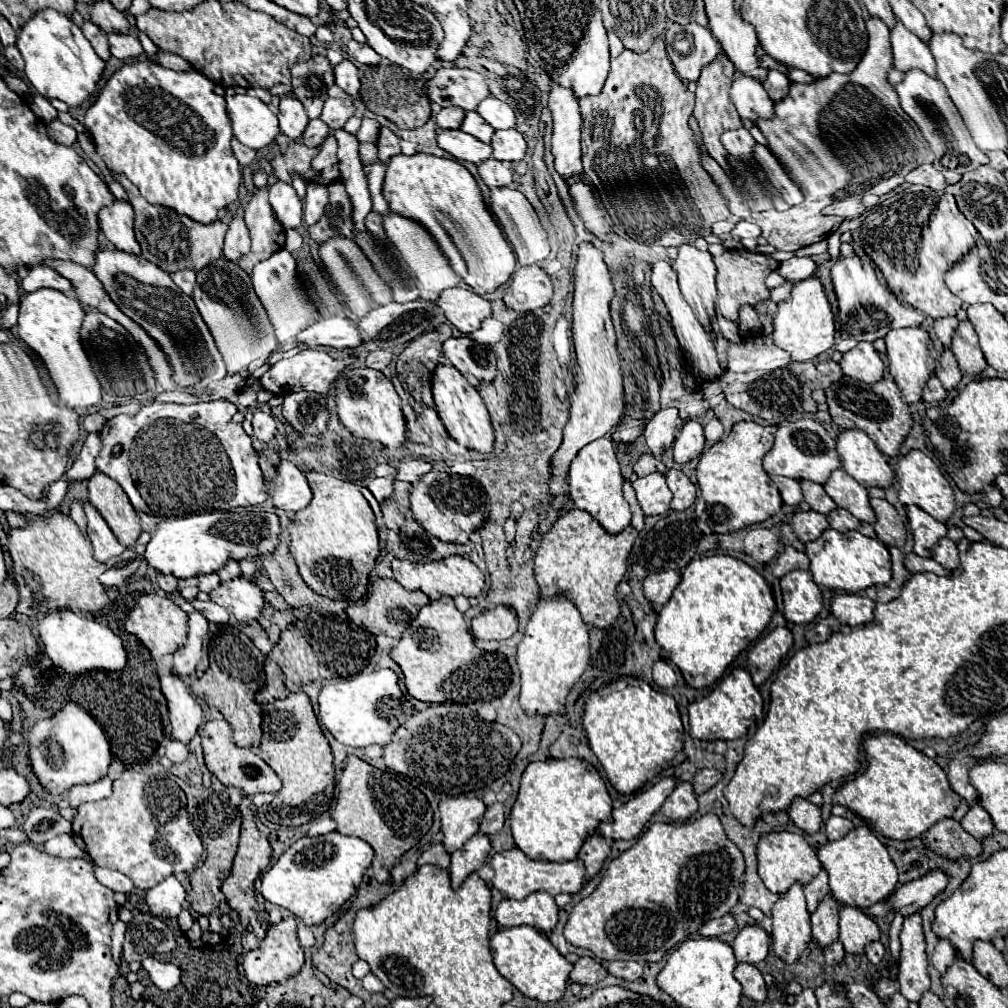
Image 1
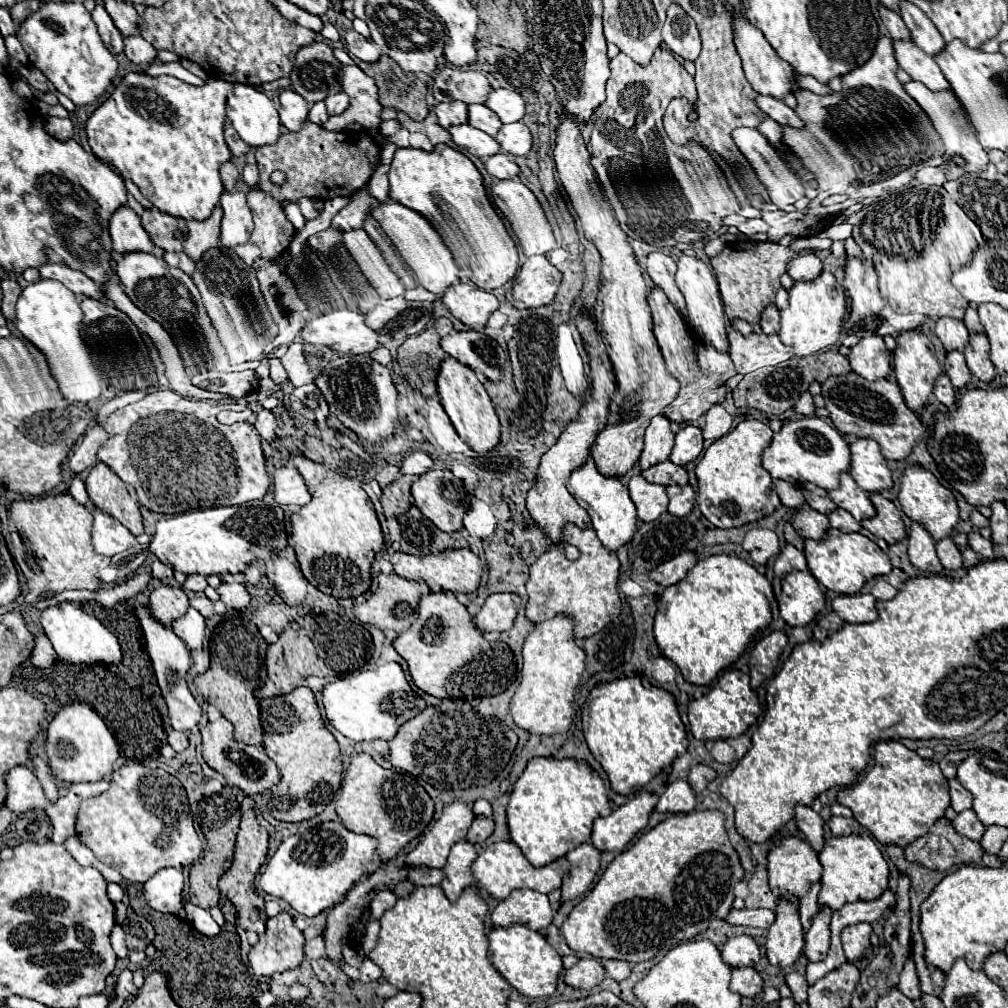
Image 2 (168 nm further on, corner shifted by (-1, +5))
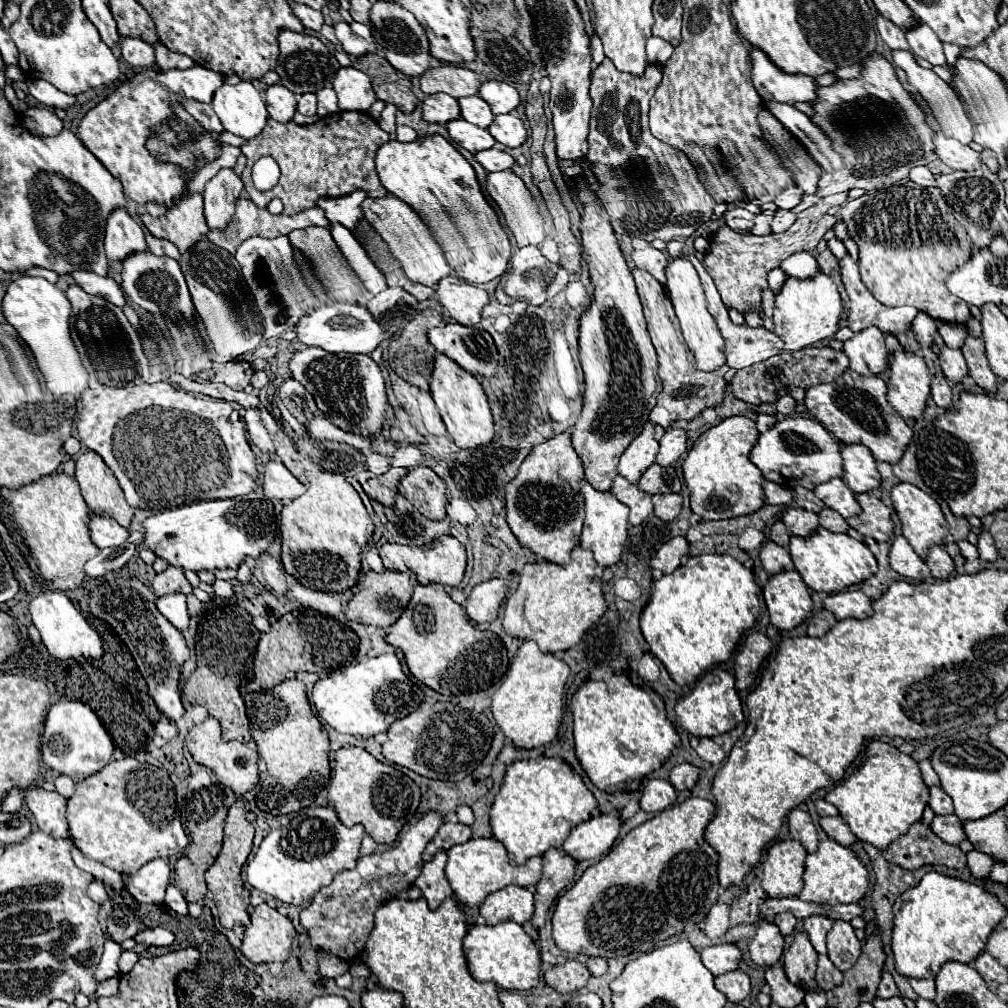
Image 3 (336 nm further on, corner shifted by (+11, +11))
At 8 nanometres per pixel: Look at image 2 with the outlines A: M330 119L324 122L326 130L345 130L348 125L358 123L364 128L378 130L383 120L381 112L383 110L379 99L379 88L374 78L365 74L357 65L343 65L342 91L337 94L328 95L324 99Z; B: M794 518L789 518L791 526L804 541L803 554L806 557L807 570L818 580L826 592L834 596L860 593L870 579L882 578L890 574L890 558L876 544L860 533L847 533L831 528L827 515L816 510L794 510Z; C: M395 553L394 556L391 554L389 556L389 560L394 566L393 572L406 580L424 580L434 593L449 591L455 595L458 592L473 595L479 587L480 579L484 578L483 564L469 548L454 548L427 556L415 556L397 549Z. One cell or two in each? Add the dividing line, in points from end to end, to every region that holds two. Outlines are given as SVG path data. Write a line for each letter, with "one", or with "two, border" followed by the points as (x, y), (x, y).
A: two, border (342, 90), (348, 97), (347, 107), (341, 113), (330, 118)
B: two, border (830, 528), (819, 539), (805, 539)
C: one

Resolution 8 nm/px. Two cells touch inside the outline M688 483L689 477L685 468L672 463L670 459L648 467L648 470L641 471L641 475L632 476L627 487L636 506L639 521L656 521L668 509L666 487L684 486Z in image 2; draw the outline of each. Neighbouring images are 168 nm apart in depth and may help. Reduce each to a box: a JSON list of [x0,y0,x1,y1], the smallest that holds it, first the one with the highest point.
[[641,459,689,487],[627,475,669,523]]

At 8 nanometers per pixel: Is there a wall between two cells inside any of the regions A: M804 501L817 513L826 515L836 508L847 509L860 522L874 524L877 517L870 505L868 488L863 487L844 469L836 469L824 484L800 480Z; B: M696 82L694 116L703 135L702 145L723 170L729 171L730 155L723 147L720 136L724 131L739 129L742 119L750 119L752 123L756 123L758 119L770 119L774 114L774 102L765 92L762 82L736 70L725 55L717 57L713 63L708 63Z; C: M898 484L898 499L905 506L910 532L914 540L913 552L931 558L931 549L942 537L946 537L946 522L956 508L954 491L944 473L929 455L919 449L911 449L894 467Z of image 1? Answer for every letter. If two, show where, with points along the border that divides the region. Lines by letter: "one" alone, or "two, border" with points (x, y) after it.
A: two, border (823, 484), (824, 491), (838, 507)
B: two, border (736, 70), (731, 77), (728, 95), (741, 120)
C: two, border (905, 506), (907, 504), (920, 506), (932, 517), (945, 524)

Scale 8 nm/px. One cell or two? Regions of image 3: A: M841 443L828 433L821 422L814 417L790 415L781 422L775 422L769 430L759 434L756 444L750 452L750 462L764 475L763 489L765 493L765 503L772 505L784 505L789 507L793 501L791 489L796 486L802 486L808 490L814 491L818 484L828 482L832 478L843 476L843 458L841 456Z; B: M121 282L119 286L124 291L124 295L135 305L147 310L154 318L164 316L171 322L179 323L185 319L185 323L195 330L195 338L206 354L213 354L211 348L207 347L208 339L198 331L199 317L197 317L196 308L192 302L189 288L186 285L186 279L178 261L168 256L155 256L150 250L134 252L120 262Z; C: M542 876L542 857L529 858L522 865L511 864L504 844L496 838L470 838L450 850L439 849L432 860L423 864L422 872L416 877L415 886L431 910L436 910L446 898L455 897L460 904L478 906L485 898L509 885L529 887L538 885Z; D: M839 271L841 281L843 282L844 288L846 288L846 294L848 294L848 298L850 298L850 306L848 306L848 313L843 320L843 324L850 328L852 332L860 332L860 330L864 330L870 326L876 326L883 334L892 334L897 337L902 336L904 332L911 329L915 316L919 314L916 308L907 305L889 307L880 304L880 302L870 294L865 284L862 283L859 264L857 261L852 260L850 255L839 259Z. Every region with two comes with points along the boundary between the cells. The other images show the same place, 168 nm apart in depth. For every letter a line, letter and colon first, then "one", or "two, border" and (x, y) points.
A: two, border (765, 480), (770, 479), (790, 489)
B: one
C: two, border (447, 851), (444, 872), (453, 891), (453, 896)
D: one

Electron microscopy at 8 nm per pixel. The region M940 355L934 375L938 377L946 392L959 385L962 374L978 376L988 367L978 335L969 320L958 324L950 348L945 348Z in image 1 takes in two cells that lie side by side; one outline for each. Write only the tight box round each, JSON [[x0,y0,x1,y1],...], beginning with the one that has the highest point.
[[950,320,988,376],[934,348,962,392]]

